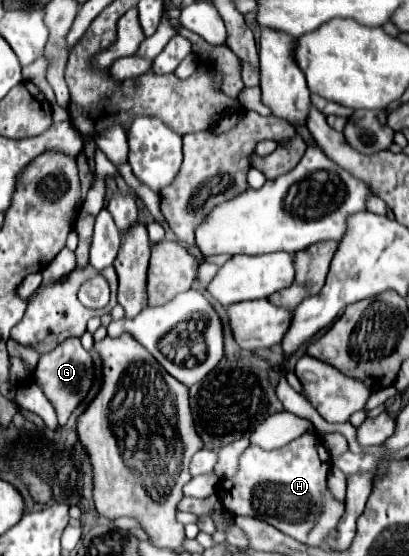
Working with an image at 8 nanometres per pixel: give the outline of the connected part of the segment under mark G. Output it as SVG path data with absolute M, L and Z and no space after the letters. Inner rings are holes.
M70 337L70 339L62 341L54 351L42 355L38 361L38 367L34 371L34 383L44 391L44 395L48 397L52 407L56 409L60 425L64 425L68 421L68 417L78 409L78 405L86 399L94 381L96 381L94 359L82 347L80 337Z

